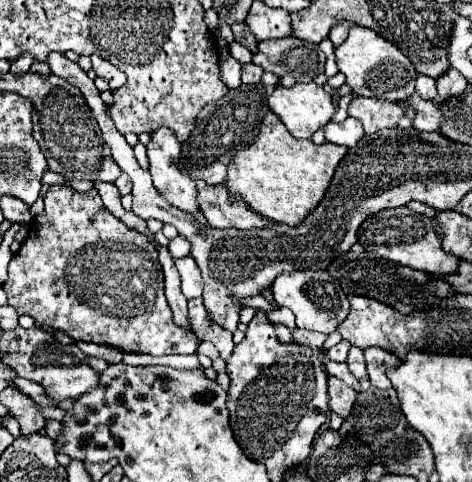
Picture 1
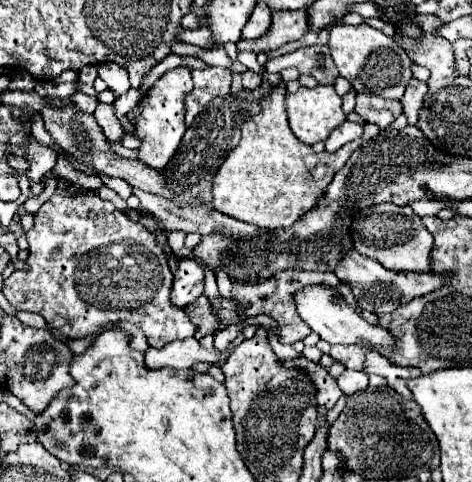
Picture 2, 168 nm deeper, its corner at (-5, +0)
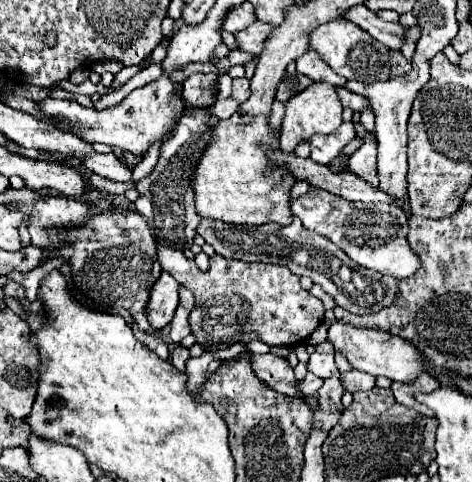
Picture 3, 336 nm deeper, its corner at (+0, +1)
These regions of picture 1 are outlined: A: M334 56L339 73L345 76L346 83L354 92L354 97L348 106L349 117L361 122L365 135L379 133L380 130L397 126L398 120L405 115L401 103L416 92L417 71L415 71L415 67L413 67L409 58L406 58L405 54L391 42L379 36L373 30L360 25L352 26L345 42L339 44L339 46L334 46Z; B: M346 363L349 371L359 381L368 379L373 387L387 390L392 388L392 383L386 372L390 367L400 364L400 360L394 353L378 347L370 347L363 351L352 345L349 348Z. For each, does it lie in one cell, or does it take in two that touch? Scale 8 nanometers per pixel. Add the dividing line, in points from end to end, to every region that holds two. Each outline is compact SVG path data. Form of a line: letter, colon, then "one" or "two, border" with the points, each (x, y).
A: two, border (354, 95), (382, 98), (400, 104)
B: two, border (364, 351), (363, 361), (368, 378)

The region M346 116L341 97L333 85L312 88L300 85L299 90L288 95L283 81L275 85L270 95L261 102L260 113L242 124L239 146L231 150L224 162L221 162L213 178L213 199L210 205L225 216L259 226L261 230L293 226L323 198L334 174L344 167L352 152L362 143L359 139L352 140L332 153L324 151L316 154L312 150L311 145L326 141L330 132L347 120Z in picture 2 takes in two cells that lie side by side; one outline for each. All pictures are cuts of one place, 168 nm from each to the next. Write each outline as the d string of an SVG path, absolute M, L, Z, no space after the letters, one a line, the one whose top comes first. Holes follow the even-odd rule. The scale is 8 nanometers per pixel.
M282 81L279 85L275 85L270 95L261 102L260 113L244 121L241 126L242 139L239 141L239 146L231 150L224 162L221 162L220 169L213 178L213 199L210 205L214 210L241 222L259 226L261 230L293 226L323 198L334 174L344 167L352 152L362 143L356 139L344 144L335 152L324 151L316 154L311 145L300 142L294 136L288 123L285 95L286 87Z
M300 85L294 94L285 95L285 106L290 128L294 136L304 144L313 145L326 141L330 132L347 120L341 97L333 85L317 85L312 88Z

